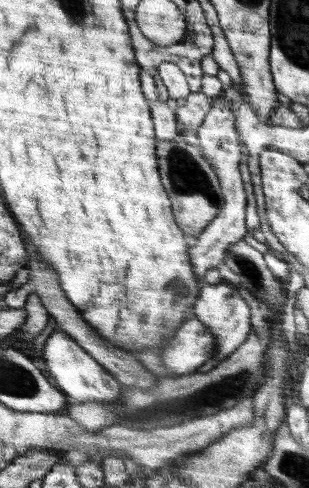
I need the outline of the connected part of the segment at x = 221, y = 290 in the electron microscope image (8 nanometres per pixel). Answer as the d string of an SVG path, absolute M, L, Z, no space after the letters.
M222 283L215 286L213 284L201 284L200 296L195 301L192 315L202 324L206 324L212 334L216 336L216 354L213 360L216 362L228 358L246 339L252 329L250 324L250 307L241 295L233 292L230 283Z

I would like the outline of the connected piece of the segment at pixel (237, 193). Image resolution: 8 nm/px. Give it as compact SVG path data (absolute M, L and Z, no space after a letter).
M214 98L207 118L196 130L196 136L198 142L200 142L199 149L204 151L204 155L216 167L214 172L216 172L219 180L224 200L216 218L202 230L198 239L196 239L196 243L191 245L192 272L196 274L198 281L202 282L204 272L222 264L228 248L231 248L232 244L236 244L238 240L243 240L244 234L246 234L246 226L244 226L246 192L244 192L244 182L240 178L240 168L238 168L244 154L242 154L242 148L240 148L240 142L238 142L238 136L236 136L234 116L232 116L230 108L224 106L222 98Z

